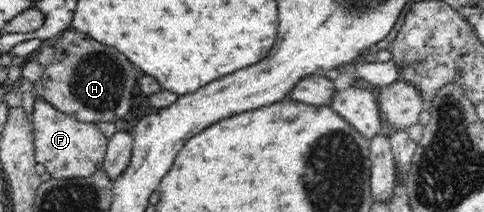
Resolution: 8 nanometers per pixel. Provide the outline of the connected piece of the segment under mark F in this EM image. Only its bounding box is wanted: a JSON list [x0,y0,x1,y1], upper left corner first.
[30,98,108,178]

